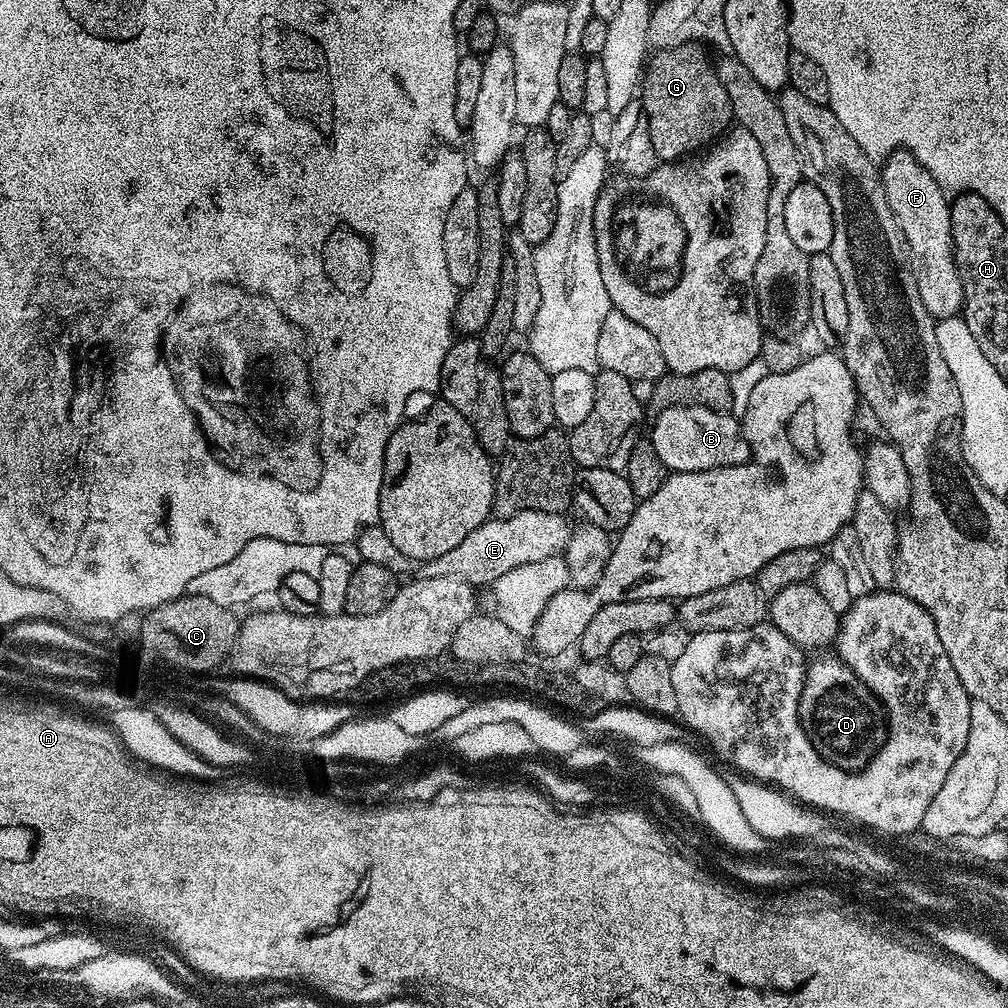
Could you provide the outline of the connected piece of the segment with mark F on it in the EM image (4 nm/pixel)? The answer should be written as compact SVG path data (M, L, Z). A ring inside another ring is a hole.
M893 151L880 168L882 186L886 190L886 202L894 210L898 226L906 234L908 259L912 262L912 273L918 282L918 294L922 294L922 306L936 320L946 320L964 307L964 287L954 262L952 235L950 234L949 197L944 188L934 182L930 170L914 158L912 152Z

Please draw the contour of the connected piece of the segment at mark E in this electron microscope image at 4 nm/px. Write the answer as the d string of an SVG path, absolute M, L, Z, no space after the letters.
M526 510L501 520L489 518L485 524L478 526L478 530L474 530L474 534L466 534L466 539L458 542L450 554L423 561L419 565L419 575L423 578L453 576L473 586L491 586L498 578L502 578L502 574L518 566L561 555L568 539L572 537L572 528L564 519L561 514L546 514L538 510Z

